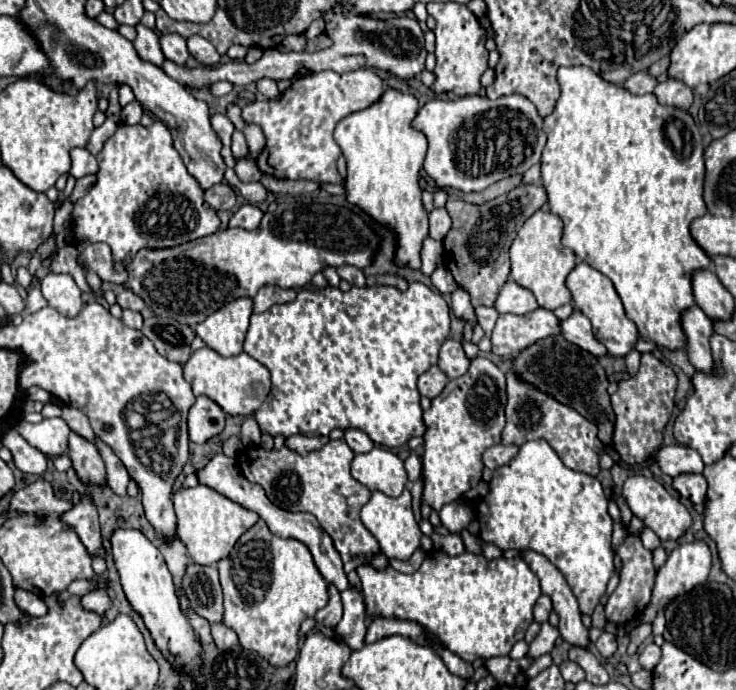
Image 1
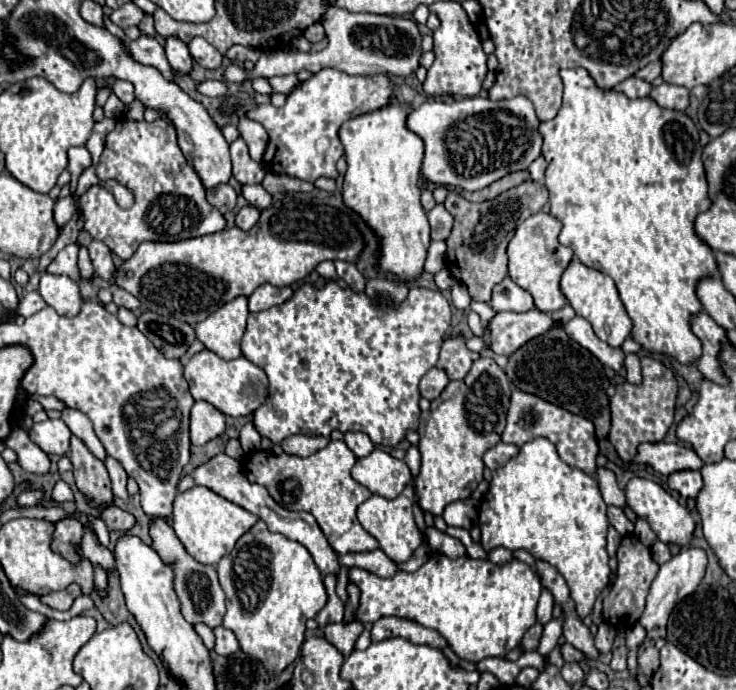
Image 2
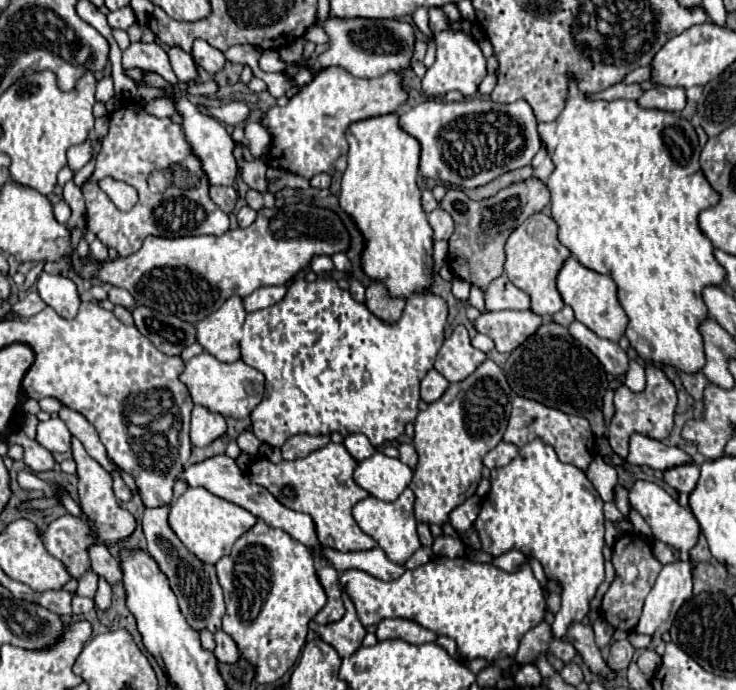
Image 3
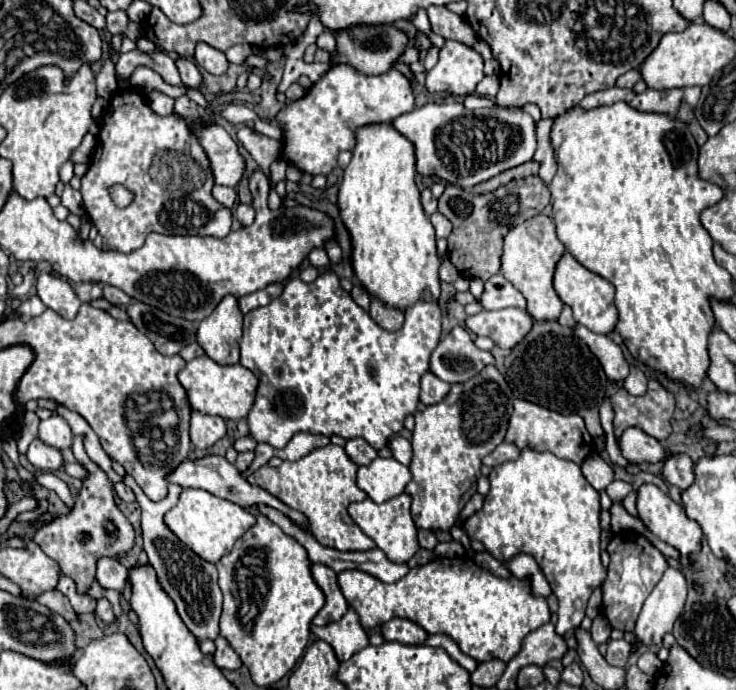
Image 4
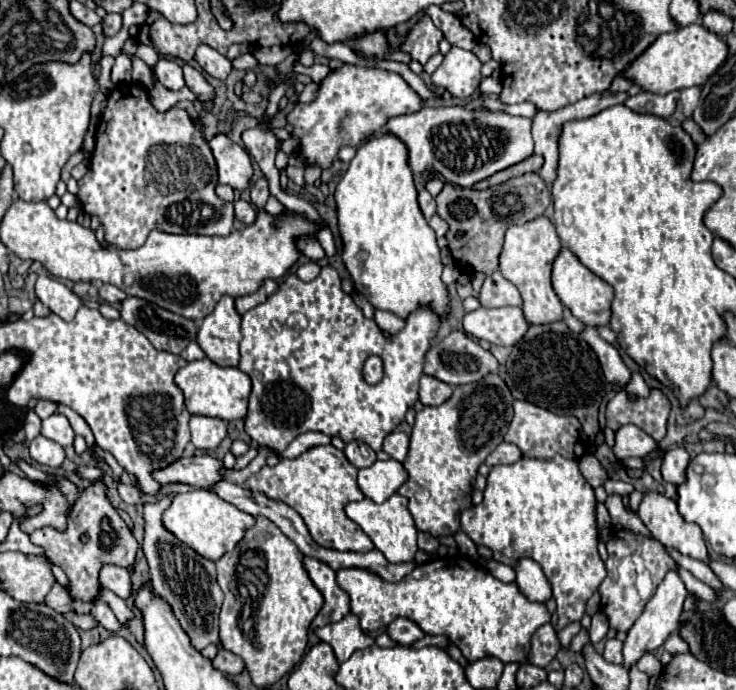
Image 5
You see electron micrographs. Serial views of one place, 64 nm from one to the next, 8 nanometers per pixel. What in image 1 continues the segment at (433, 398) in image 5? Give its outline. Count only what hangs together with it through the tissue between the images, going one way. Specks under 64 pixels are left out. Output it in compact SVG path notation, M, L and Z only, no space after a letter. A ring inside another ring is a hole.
M430 366L430 368L418 378L418 390L420 390L422 396L426 396L426 398L432 400L432 398L436 398L436 396L444 390L446 382L448 382L448 378L444 376L444 372L442 372L438 366Z

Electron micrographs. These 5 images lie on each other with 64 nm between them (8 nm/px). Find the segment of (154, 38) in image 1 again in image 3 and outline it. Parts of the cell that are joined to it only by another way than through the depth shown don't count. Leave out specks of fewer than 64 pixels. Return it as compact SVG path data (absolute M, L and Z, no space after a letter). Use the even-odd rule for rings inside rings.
M134 42L124 50L124 60L122 60L124 68L144 68L144 70L152 70L156 74L160 74L168 84L178 84L176 74L172 72L170 60L166 50L152 42Z

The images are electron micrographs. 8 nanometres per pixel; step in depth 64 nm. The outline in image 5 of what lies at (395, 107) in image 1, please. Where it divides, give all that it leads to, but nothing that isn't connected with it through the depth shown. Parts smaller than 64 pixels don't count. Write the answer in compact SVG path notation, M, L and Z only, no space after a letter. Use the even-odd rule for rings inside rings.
M390 132L372 134L358 148L334 196L338 204L338 226L344 242L342 260L350 276L354 278L354 288L362 292L374 308L394 312L400 318L408 318L408 314L416 310L416 306L430 306L434 308L436 314L444 316L450 310L450 306L448 306L448 290L440 280L442 274L440 248L436 244L434 230L428 226L416 200L418 192L414 188L412 170L408 166L406 144Z

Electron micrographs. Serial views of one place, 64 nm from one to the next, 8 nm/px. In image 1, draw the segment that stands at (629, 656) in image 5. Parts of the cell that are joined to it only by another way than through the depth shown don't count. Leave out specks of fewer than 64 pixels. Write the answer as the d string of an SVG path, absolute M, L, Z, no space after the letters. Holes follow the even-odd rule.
M694 540L694 542L682 542L682 544L678 544L668 554L666 564L658 570L656 584L654 584L654 590L652 590L652 600L646 606L646 610L642 612L640 620L642 622L654 622L656 612L662 610L668 604L668 600L672 600L672 596L678 596L680 592L688 592L696 584L706 582L706 578L710 574L710 568L712 568L712 554L710 554L710 548L708 548L708 544L704 540Z

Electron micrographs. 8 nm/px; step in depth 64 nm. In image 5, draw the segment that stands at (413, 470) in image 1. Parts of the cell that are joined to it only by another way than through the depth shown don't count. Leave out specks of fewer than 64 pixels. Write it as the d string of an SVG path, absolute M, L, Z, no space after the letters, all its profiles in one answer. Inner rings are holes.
M392 432L384 440L384 452L388 452L394 460L404 462L408 456L408 436L404 432Z

